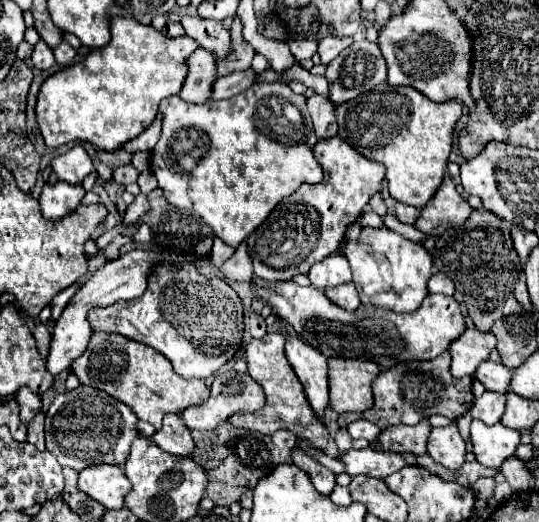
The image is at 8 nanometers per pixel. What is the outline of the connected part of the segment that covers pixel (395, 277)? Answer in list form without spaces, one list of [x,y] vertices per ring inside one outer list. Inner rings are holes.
[[[364,227],[356,241],[348,241],[344,251],[352,267],[352,283],[364,305],[384,305],[392,311],[414,311],[428,295],[428,277],[432,275],[432,257],[422,243],[404,239],[390,229]]]

